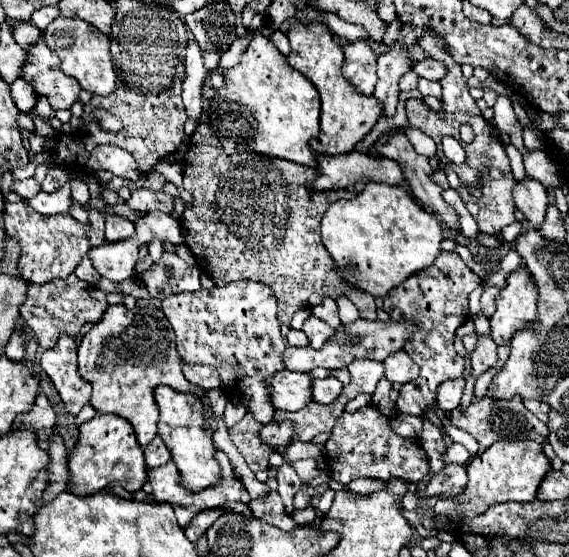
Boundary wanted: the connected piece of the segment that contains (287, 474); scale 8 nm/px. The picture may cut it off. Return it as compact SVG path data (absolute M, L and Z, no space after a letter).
M284 458L282 466L278 468L278 492L284 500L284 506L286 506L286 512L290 514L290 508L292 508L292 498L294 494L300 490L300 478L294 470L294 466Z

